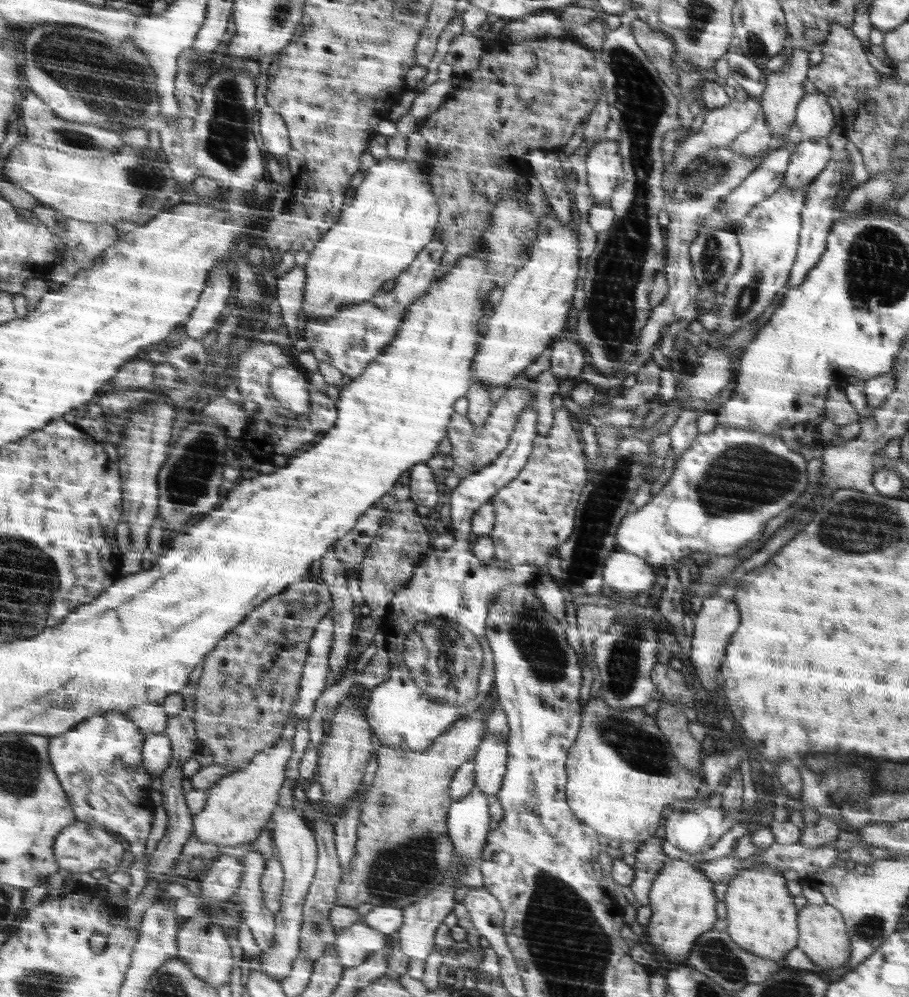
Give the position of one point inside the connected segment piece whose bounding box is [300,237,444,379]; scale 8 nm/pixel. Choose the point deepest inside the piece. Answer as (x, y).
(349, 341)

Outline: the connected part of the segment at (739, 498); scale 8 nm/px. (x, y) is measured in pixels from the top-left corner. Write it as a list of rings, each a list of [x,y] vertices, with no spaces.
[[[717,424],[710,433],[698,433],[694,442],[681,454],[680,460],[676,461],[671,478],[660,492],[651,497],[642,508],[629,512],[622,519],[615,536],[616,547],[640,556],[644,560],[648,560],[650,564],[674,566],[682,557],[690,557],[696,551],[706,552],[710,556],[726,555],[736,551],[743,551],[751,545],[758,543],[763,538],[762,533],[766,522],[778,516],[782,510],[786,510],[806,490],[806,460],[800,456],[799,452],[790,452],[790,449],[789,444],[784,444],[778,436],[766,436],[766,434],[760,434],[760,432],[750,430],[750,428],[740,430],[740,428],[732,428],[732,426],[728,428],[724,424],[722,426]]]

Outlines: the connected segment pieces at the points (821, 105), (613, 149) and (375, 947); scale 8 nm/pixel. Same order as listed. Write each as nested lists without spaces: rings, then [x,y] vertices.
[[[811,89],[796,107],[795,122],[802,132],[802,140],[829,137],[832,129],[839,124],[832,111],[830,96]]]
[[[603,140],[593,146],[586,158],[586,172],[595,204],[609,204],[624,176],[624,158],[619,142]]]
[[[356,921],[337,933],[335,947],[339,963],[342,963],[344,969],[358,966],[382,950],[391,940],[388,934],[374,930],[364,921]]]

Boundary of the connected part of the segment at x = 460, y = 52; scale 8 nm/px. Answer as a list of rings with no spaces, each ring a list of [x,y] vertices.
[[[463,32],[450,42],[448,53],[443,59],[452,66],[456,75],[463,76],[477,70],[485,45],[478,34]]]

